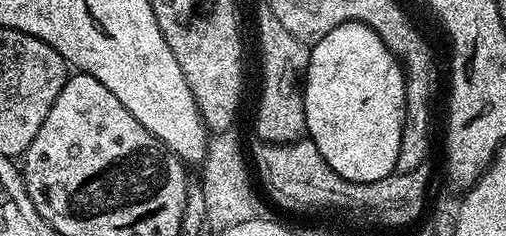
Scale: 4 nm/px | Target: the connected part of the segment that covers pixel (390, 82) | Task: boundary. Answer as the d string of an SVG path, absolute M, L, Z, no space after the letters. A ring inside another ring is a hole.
M346 22L342 23L336 28L332 29L323 39L318 43L309 47L311 61L308 62L304 75L304 93L303 104L306 105L306 129L305 133L308 138L314 142L316 148L319 149L320 154L328 162L328 164L339 173L346 181L352 182L372 182L384 180L385 177L395 172L397 164L397 156L400 153L400 140L402 125L405 118L405 96L407 75L404 73L403 67L395 58L393 53L387 48L377 35L377 32L372 28L360 22Z

